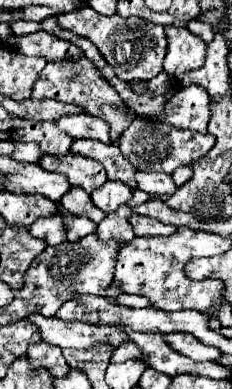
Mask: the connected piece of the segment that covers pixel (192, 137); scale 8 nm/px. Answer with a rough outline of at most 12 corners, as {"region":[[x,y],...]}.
{"region":[[135,119],[117,141],[139,171],[193,165],[215,137]]}

